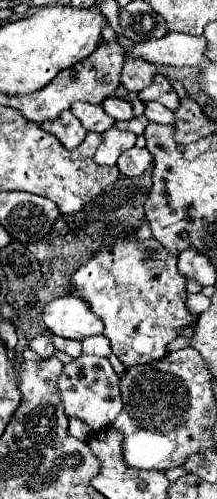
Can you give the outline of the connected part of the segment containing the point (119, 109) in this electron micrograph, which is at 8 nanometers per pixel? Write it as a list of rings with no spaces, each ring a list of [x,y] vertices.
[[[109,96],[109,100],[103,100],[101,106],[115,120],[131,120],[133,118],[133,110],[131,110],[131,104],[127,100]]]

